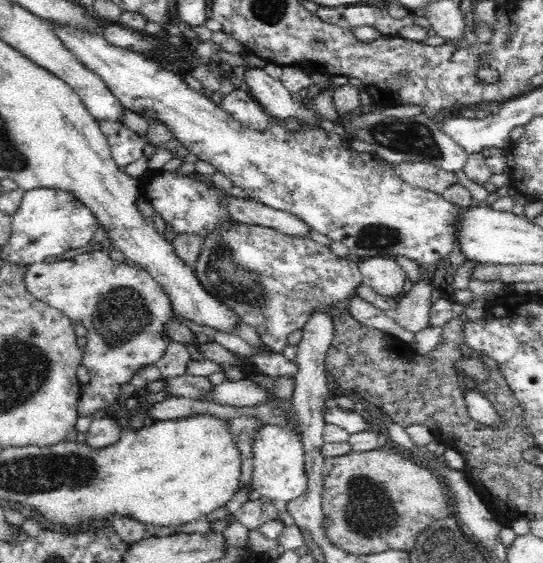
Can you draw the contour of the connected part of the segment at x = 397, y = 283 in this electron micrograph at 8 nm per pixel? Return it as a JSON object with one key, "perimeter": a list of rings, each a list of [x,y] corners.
{"perimeter":[[[369,256],[358,260],[358,267],[363,284],[379,295],[396,299],[405,295],[406,272],[394,257]]]}

